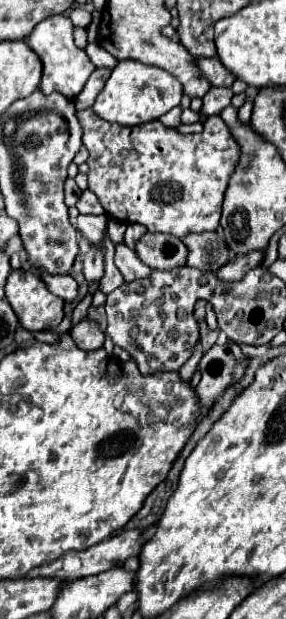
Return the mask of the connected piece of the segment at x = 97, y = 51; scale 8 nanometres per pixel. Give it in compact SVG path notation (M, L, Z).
M90 43L88 47L86 47L86 53L88 53L88 57L90 57L90 61L96 65L96 67L108 67L108 69L112 69L118 61L108 53L108 51L104 51L98 43Z

